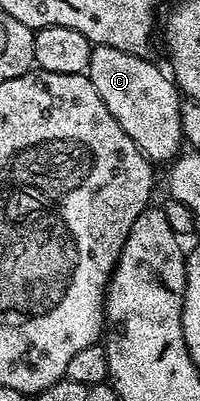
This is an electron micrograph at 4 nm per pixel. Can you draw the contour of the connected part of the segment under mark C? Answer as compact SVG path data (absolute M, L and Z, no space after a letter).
M94 46L86 69L100 100L104 100L104 108L112 112L112 120L132 136L136 148L154 164L169 163L178 157L184 146L183 99L173 77L163 67L162 70L150 58L120 52L120 48L111 46Z

